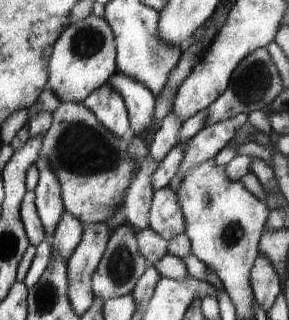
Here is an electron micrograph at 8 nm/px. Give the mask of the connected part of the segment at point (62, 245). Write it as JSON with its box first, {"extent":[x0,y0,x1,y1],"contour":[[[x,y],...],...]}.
{"extent":[53,211,86,262],"contour":[[[65,211],[62,220],[55,232],[53,251],[57,259],[66,259],[68,262],[83,241],[86,224],[70,211]]]}

